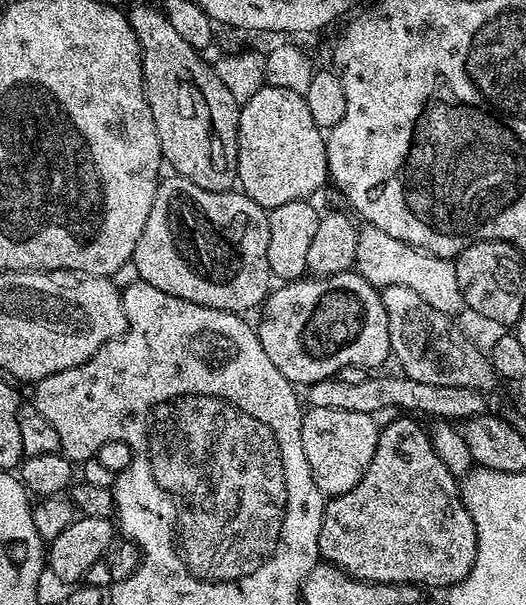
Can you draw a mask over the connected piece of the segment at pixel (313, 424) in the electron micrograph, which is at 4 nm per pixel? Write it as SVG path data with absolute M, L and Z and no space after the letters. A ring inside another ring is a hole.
M308 408L304 410L302 420L302 452L306 452L306 460L312 469L318 488L326 496L335 496L350 492L358 480L366 472L370 460L374 456L374 448L378 444L381 427L376 426L377 419L366 412L346 412L342 408Z

